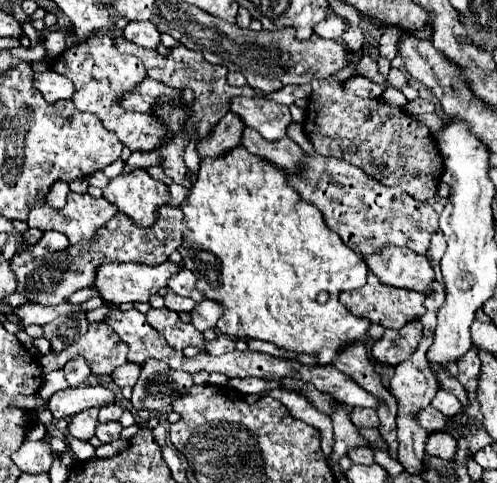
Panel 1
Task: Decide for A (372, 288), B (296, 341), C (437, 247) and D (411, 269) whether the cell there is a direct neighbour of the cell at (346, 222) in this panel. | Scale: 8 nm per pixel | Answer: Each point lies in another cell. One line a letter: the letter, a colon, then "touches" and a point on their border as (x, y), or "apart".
A: apart
B: touches (324, 218)
C: touches (429, 241)
D: touches (399, 246)

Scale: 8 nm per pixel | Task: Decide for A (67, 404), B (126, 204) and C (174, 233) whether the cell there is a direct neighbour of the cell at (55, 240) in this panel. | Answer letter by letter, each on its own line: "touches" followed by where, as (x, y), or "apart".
A: apart
B: apart
C: touches (48, 253)

